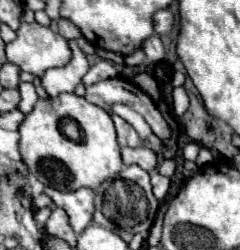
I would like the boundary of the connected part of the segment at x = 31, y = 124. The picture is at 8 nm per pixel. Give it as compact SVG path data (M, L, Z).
M74 92L36 102L34 110L20 124L20 154L32 176L44 186L64 192L82 186L96 190L124 166L110 114Z

